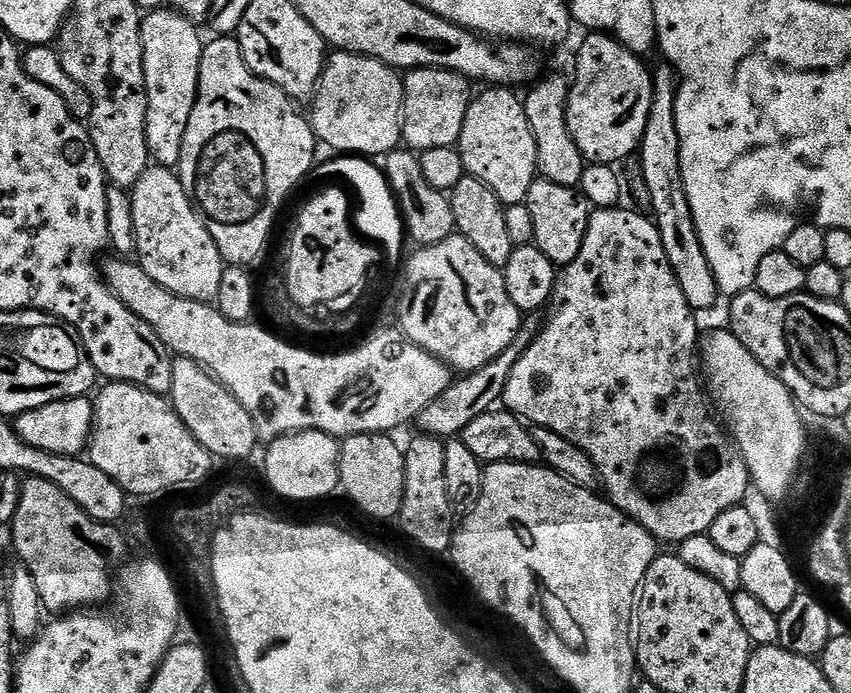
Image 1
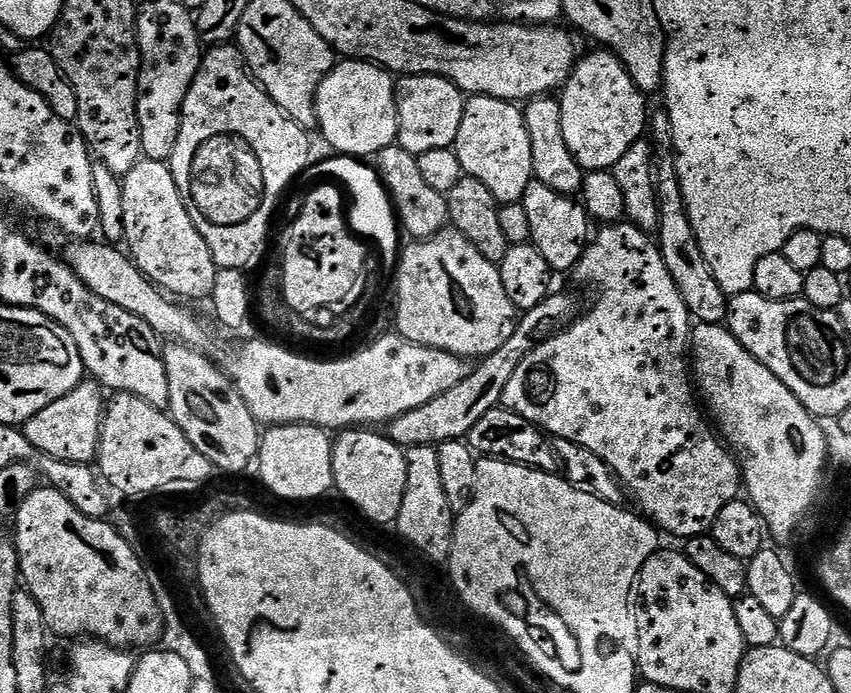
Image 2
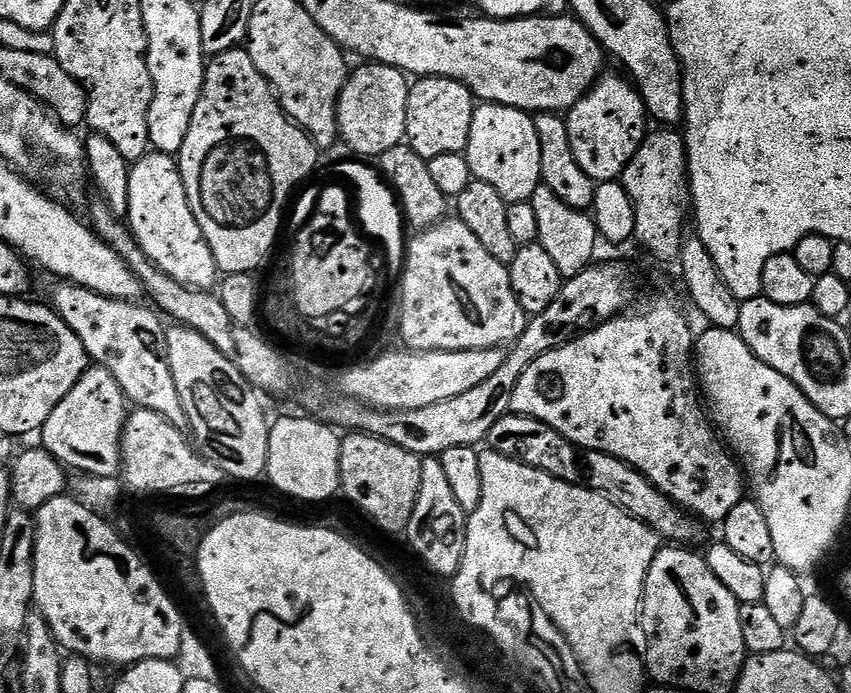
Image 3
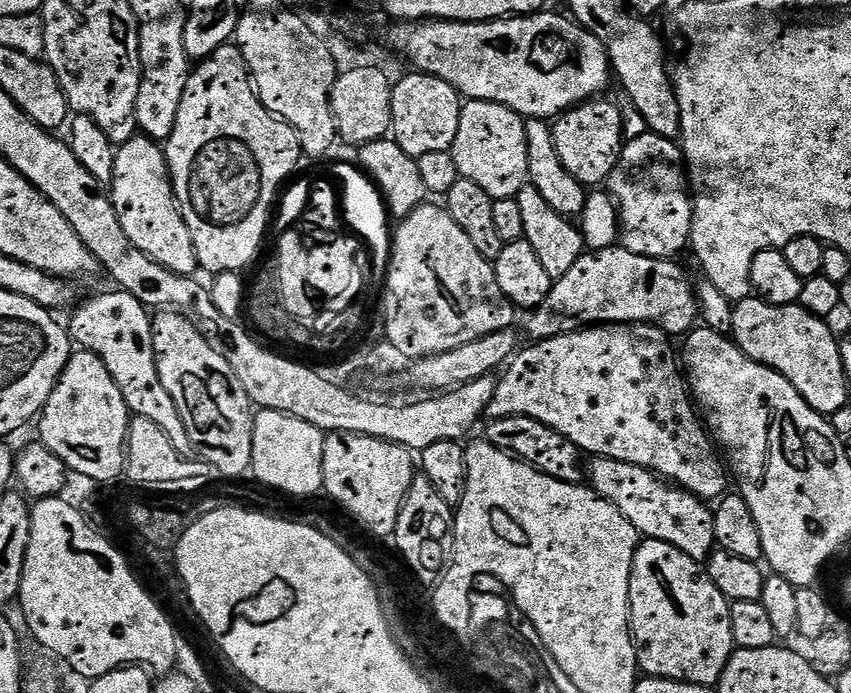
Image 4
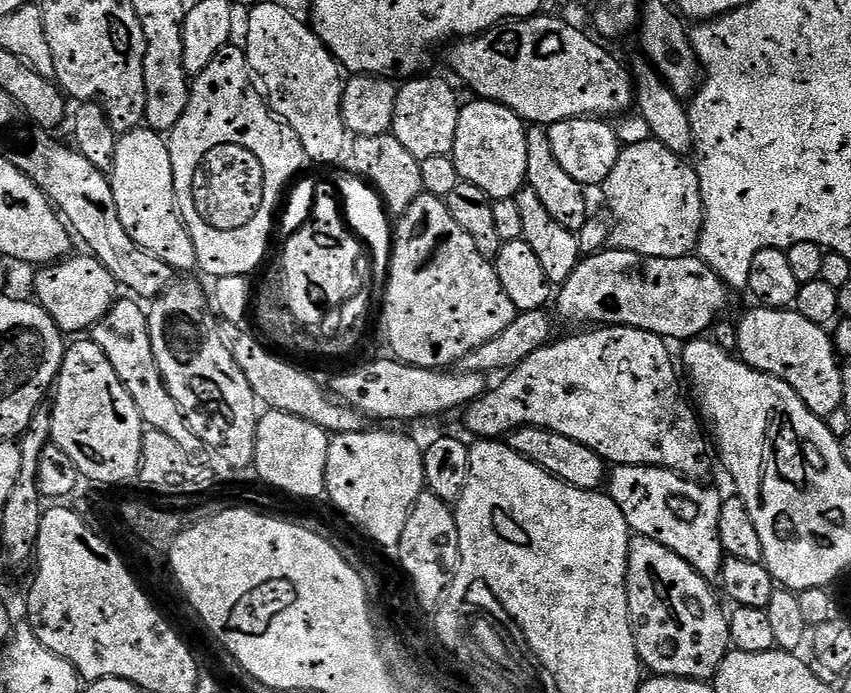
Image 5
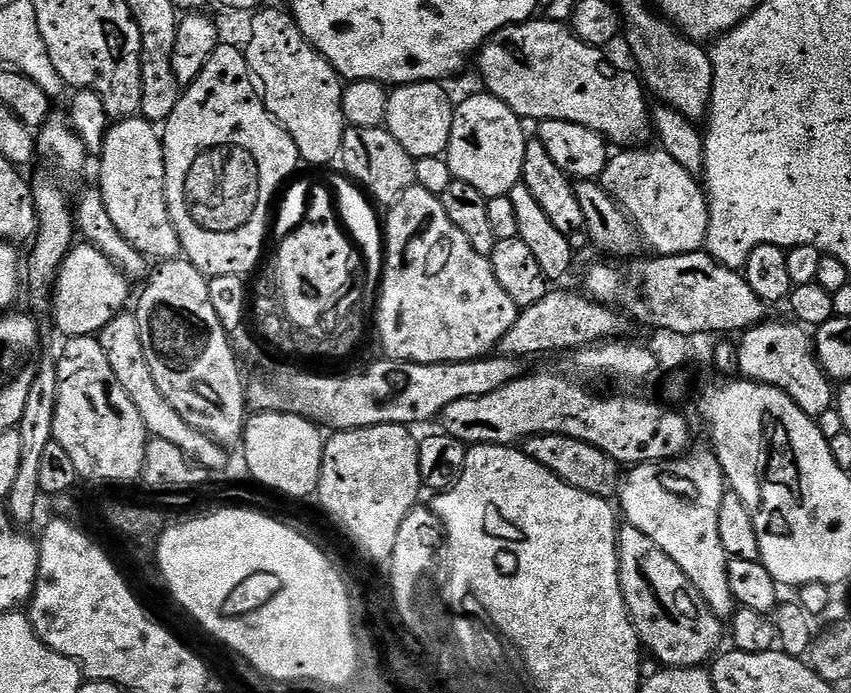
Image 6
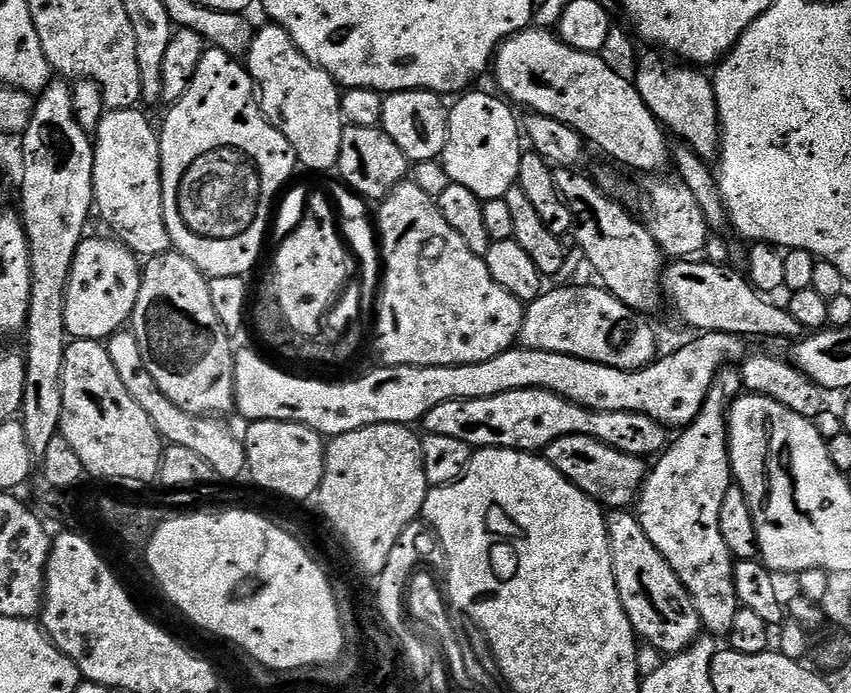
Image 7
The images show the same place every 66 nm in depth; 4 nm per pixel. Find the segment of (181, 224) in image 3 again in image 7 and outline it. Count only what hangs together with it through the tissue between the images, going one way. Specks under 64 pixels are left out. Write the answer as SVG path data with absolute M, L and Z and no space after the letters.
M136 108L105 111L94 133L95 211L116 228L115 239L137 257L157 256L172 248L164 221L164 199L160 181L160 137L157 129Z

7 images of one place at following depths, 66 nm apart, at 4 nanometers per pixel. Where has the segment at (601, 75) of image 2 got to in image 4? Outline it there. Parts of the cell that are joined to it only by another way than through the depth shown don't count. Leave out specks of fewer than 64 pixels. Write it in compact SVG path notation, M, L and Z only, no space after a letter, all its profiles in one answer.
M593 98L568 109L551 125L551 130L562 166L566 166L577 182L585 186L600 186L607 181L626 143L624 116L618 105L607 104L604 98Z

